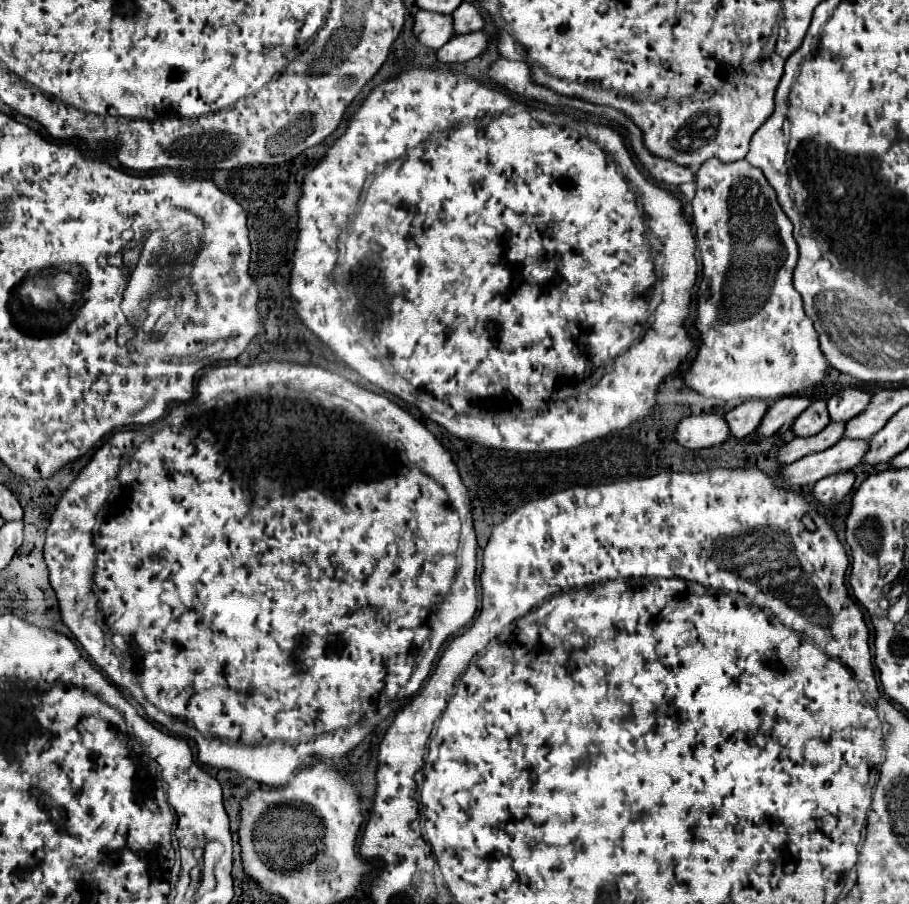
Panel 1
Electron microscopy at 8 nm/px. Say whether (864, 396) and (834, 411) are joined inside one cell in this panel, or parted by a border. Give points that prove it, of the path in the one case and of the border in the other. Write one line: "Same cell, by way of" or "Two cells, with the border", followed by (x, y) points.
Same cell, by way of (844, 406), (837, 413)

